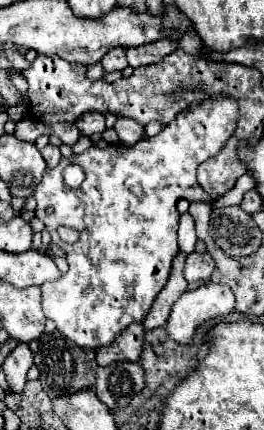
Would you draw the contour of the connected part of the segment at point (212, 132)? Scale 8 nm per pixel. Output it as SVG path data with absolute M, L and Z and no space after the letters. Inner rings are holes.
M228 96L210 98L180 112L174 122L160 130L158 136L140 140L132 148L124 148L122 144L110 144L106 148L90 146L86 152L62 158L56 168L46 170L40 184L34 188L34 198L38 202L36 218L46 224L52 242L66 252L70 270L62 274L60 280L42 286L42 308L46 318L56 322L56 328L66 339L74 340L82 348L96 350L102 344L110 344L128 324L144 320L154 298L164 288L172 270L172 260L178 254L176 230L180 214L176 210L176 202L180 198L190 202L210 198L196 180L196 168L224 148L226 140L236 130L236 122L238 104L234 104L234 100ZM68 164L78 164L86 172L86 180L78 188L68 188L64 184L62 172ZM42 206L50 206L52 212L48 214ZM60 226L78 230L80 240L76 244L62 242L58 238Z

